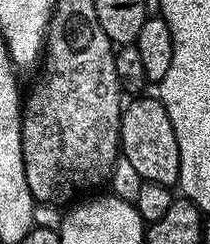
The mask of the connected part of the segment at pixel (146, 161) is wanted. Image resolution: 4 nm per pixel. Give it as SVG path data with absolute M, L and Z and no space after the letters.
M137 95L133 101L121 111L121 140L119 153L139 171L142 181L159 183L170 187L181 180L181 164L179 163L179 143L175 143L175 127L171 127L171 119L167 119L167 111L163 103L150 95Z

